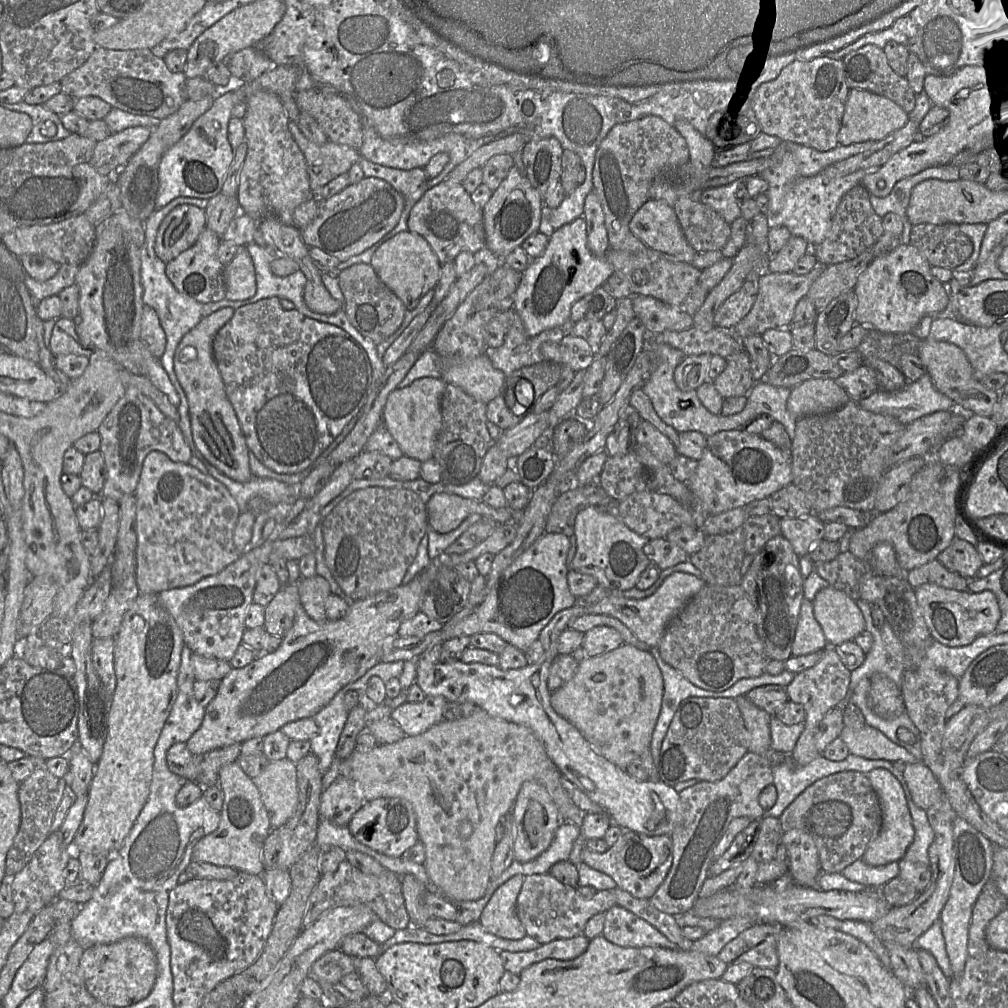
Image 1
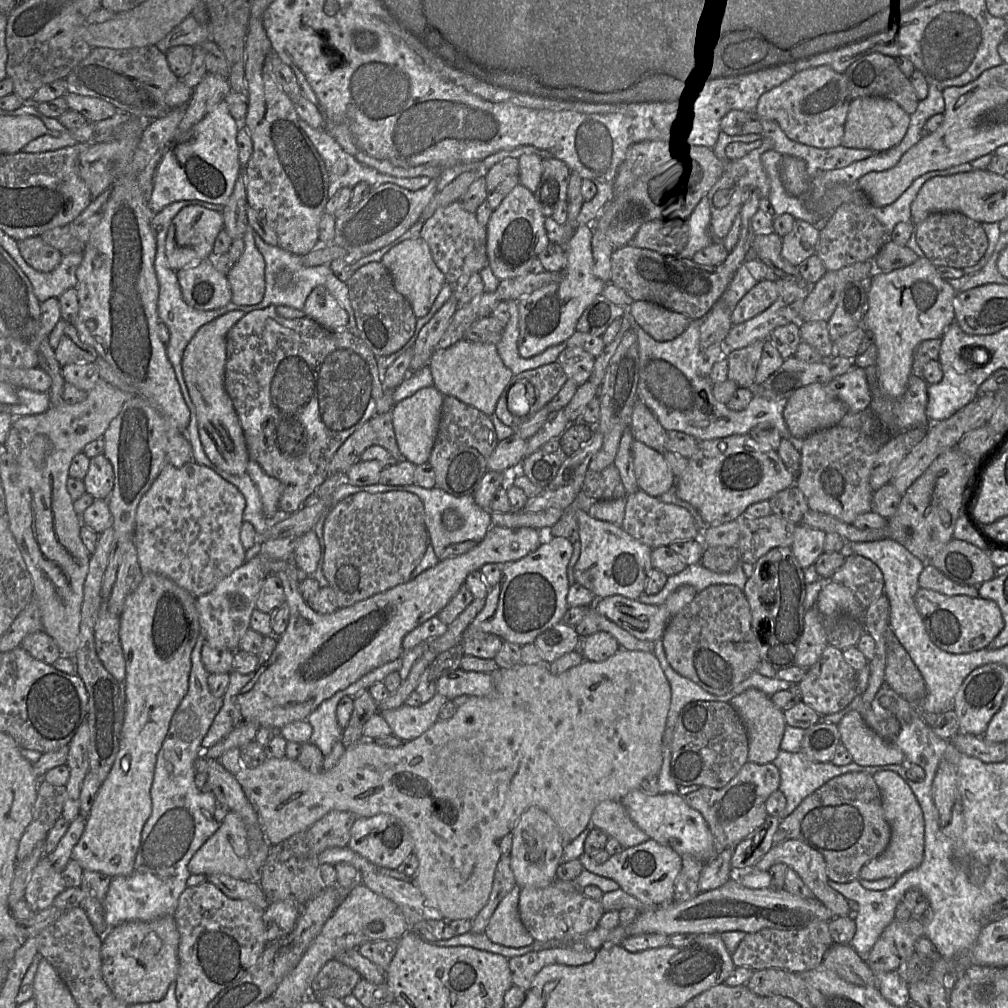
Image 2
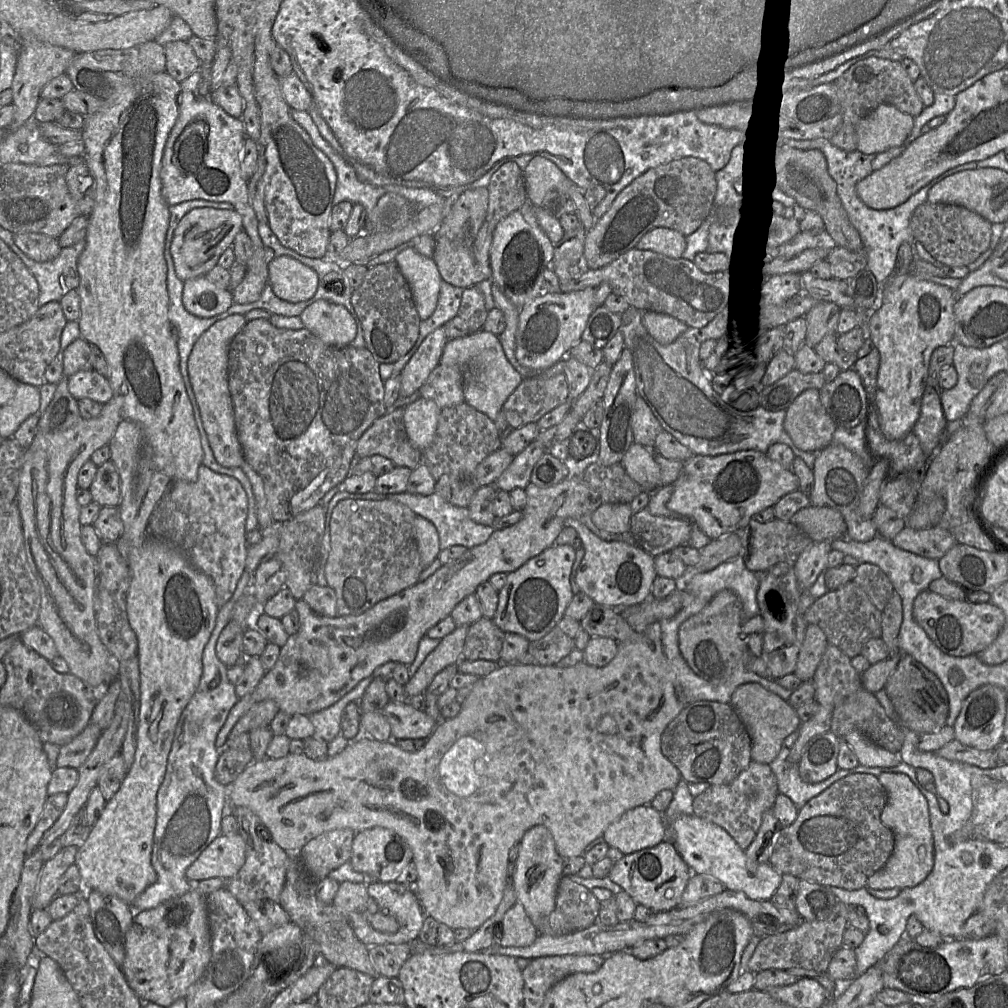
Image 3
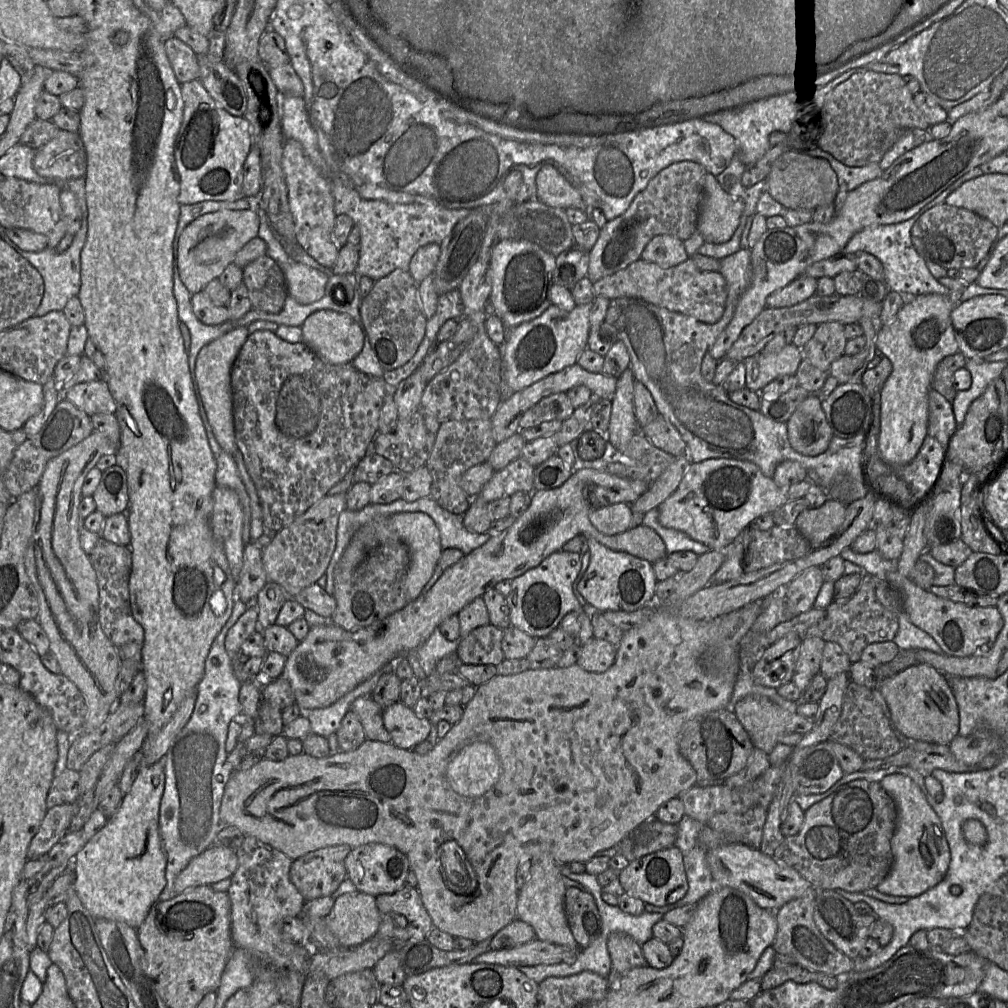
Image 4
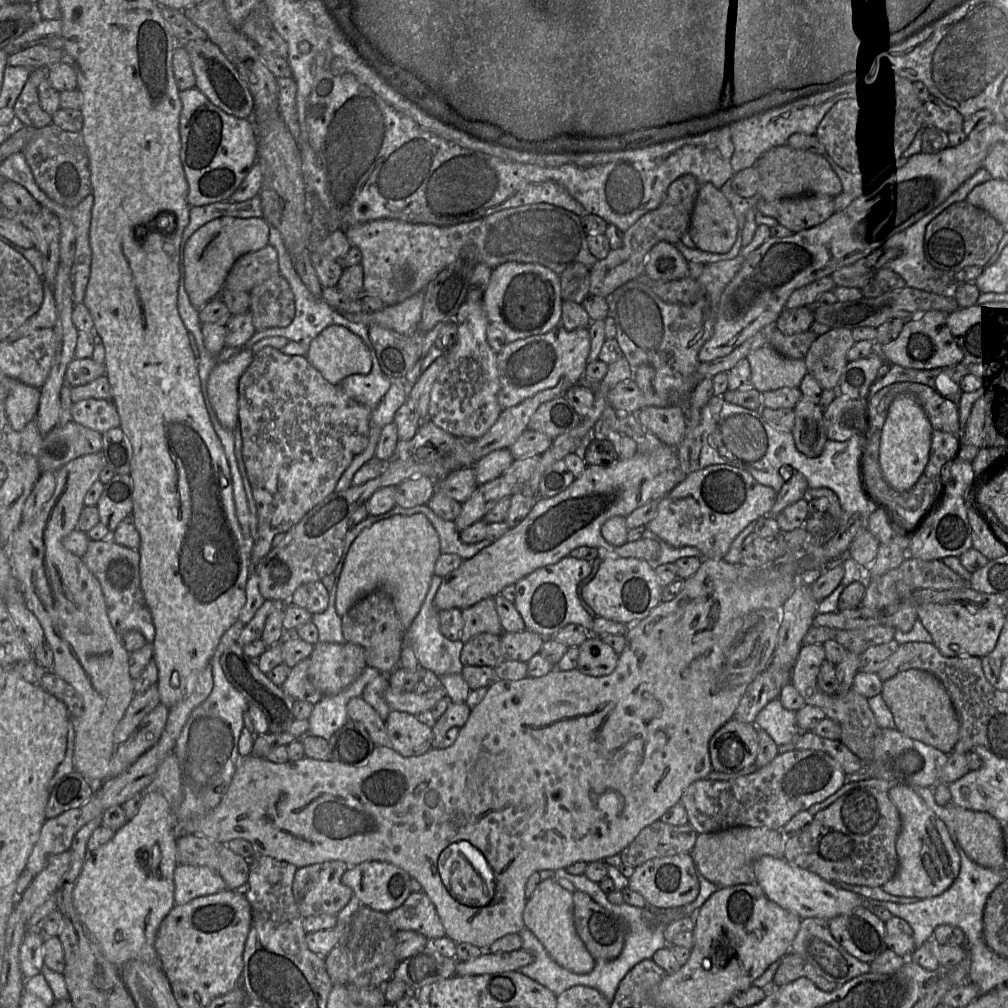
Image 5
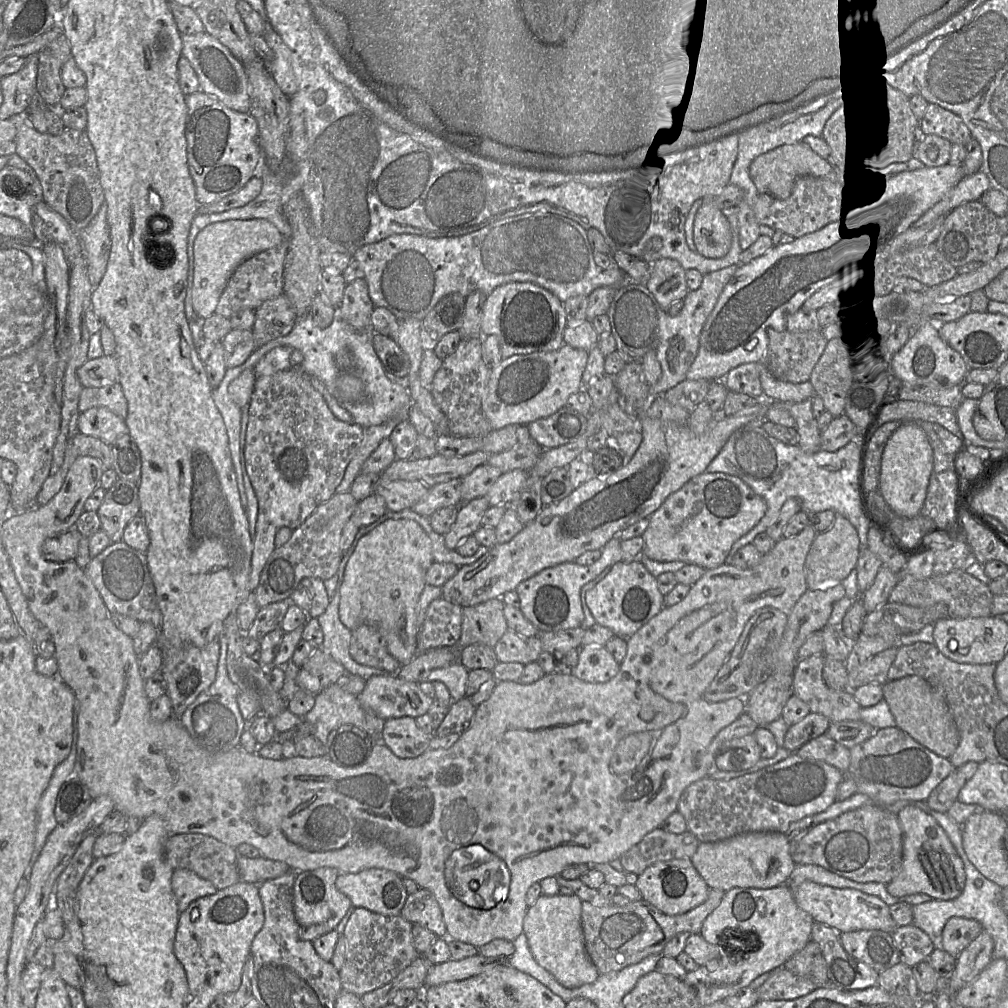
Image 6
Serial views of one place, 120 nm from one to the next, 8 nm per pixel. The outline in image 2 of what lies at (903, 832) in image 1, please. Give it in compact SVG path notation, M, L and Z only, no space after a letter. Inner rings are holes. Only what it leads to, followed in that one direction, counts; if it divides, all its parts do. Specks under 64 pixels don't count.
M892 771L877 772L873 778L881 792L883 815L890 826L891 838L886 850L862 867L859 877L868 881L898 878L917 868L924 857L924 817L912 789L901 776Z

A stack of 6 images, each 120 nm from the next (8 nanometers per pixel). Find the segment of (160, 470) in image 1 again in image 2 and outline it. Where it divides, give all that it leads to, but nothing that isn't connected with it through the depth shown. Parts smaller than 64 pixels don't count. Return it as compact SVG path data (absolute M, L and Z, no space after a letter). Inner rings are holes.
M195 461L189 462L181 467L173 465L165 466L152 484L151 488L142 497L136 511L134 544L137 549L138 561L143 575L147 573L156 573L165 576L195 597L211 592L221 580L229 576L248 559L249 554L240 541L240 531L243 523L245 505L245 498L237 487L224 480L221 476L206 466L200 465Z

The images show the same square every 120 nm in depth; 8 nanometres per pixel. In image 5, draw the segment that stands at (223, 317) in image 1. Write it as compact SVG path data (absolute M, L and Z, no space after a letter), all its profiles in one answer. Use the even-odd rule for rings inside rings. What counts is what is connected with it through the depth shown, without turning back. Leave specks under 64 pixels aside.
M242 349L227 361L217 364L208 379L208 398L221 425L234 430L238 424L238 384L253 360L251 349Z

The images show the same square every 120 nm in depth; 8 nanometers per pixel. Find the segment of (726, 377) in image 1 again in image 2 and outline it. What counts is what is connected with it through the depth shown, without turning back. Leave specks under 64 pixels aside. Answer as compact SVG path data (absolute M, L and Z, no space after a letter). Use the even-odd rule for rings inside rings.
M758 340L747 347L733 350L726 355L728 380L735 382L739 388L754 387L764 341Z

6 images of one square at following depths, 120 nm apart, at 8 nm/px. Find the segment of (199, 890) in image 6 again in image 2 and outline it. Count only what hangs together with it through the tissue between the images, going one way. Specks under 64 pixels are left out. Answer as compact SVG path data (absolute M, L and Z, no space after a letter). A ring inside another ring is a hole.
M229 811L219 829L199 848L188 863L190 874L225 874L239 880L249 881L249 847L245 825L241 817Z

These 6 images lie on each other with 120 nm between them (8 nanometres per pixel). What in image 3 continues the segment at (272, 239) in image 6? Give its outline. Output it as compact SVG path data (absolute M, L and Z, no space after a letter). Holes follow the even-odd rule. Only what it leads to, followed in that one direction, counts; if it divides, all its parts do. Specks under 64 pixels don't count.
M209 207L190 210L178 223L170 246L175 272L183 282L206 276L218 265L221 254L232 247L235 236L243 230L242 217L235 210Z

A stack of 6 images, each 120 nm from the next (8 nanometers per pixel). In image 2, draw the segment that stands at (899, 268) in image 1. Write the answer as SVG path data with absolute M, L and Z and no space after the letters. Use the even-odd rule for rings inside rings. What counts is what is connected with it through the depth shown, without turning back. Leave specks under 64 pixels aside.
M919 257L907 267L878 272L871 277L868 307L862 326L874 333L878 350L878 388L883 395L899 398L905 393L916 347L924 340L941 339L945 330L955 322L954 301L957 293L927 258Z

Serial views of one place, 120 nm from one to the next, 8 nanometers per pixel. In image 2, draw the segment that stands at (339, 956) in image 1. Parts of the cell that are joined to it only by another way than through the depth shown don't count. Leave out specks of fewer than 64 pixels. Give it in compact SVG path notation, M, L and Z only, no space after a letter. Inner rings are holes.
M336 959L328 961L319 971L310 986L314 999L331 996L340 1000L351 995L361 976L352 968Z

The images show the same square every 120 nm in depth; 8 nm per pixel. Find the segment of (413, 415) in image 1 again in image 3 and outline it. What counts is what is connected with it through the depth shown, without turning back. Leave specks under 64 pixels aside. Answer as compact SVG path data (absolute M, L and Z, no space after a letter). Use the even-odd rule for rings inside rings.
M419 397L404 408L404 424L413 447L421 452L432 443L436 433L441 408L430 399Z

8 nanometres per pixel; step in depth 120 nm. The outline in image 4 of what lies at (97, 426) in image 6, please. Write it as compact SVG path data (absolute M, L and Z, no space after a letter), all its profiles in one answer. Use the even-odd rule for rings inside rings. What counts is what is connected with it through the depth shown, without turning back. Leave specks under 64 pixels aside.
M105 378L76 384L65 393L65 398L89 416L96 413L115 414L117 409Z

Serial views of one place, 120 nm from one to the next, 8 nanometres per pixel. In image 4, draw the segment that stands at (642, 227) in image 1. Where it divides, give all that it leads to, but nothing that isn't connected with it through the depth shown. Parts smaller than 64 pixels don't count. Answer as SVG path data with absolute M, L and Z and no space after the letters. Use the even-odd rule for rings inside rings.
M664 234L651 239L642 252L641 258L662 268L669 268L686 261L689 256L682 240Z

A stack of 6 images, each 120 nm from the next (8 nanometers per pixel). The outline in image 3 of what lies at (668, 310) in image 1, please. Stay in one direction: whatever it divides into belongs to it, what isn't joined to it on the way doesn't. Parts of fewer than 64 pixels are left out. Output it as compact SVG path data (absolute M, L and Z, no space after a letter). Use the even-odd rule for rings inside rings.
M652 310L643 311L642 323L649 334L662 345L672 343L688 328L680 319Z

